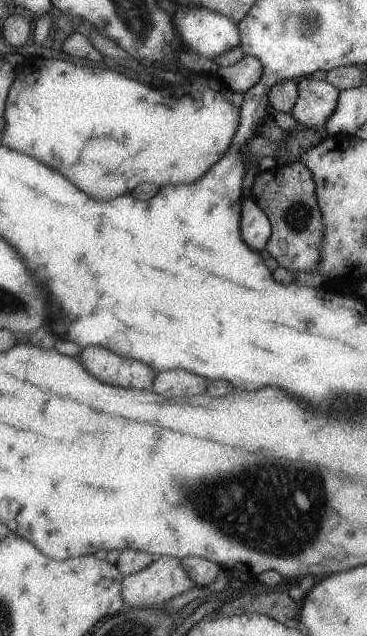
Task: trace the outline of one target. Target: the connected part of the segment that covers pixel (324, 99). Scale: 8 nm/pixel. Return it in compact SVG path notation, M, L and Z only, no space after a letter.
M311 76L300 78L296 81L297 97L290 109L290 114L296 122L306 128L320 129L323 127L327 116L333 111L337 103L338 90L325 80L313 80Z

